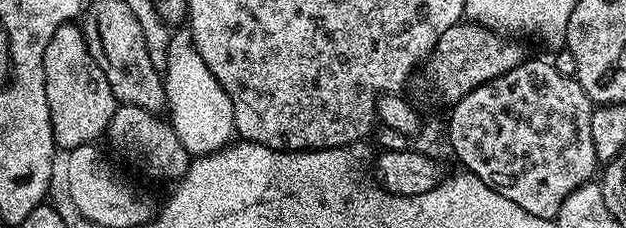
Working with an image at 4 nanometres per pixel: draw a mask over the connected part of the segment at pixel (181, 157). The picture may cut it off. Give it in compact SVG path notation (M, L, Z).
M121 104L113 112L107 129L107 141L129 164L134 164L145 176L153 180L180 182L187 174L191 157L175 134L168 119L158 113L148 112L139 106Z

